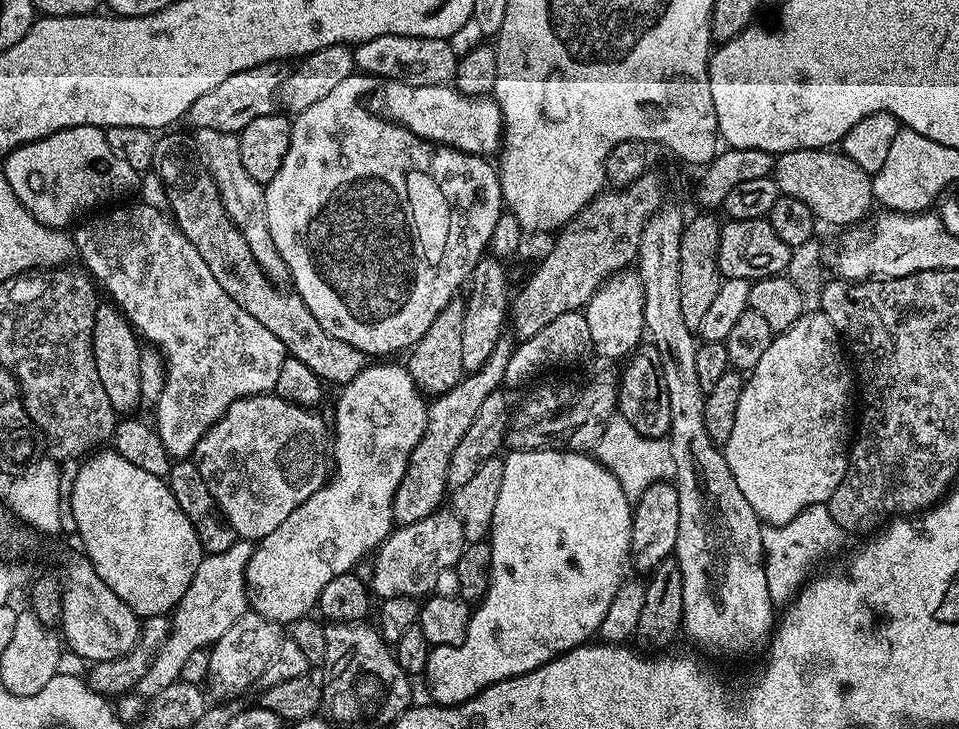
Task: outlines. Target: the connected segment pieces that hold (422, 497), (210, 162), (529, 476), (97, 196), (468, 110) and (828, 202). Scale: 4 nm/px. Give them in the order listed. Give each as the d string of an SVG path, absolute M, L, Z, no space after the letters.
M502 338L494 346L494 354L490 354L490 358L486 358L486 362L480 369L467 373L464 379L456 383L449 392L443 392L441 396L435 397L431 401L428 425L418 446L414 446L412 460L394 494L392 518L397 525L422 522L422 518L426 518L443 505L440 504L443 500L445 503L446 493L449 491L450 454L454 454L458 442L462 442L462 434L466 434L466 430L470 430L470 422L474 422L474 414L478 414L478 410L482 410L482 402L486 402L486 398L497 392L504 384L506 366L512 357L513 347L511 339Z
M205 128L195 129L194 135L194 147L210 170L214 186L218 186L222 206L226 206L226 214L234 222L234 226L242 230L242 238L246 238L246 246L250 246L250 254L254 254L254 262L258 262L258 266L273 285L287 285L290 280L288 267L286 262L282 262L282 254L278 254L278 246L274 246L274 238L270 235L270 222L266 222L264 185L254 182L254 178L250 178L250 174L242 166L242 154L238 151L239 135L235 132Z
M537 448L535 450L512 450L509 456L503 457L505 476L502 478L502 488L497 495L490 531L492 545L492 573L490 586L486 590L484 599L471 609L468 618L466 638L461 644L454 646L435 646L430 658L426 662L423 679L428 680L428 692L431 703L441 706L465 704L490 686L549 664L551 660L562 655L563 652L574 650L579 644L587 644L599 633L602 618L606 618L606 610L610 610L610 602L618 594L618 586L626 578L624 567L629 567L630 530L632 529L632 510L628 495L618 486L618 478L606 466L602 466L595 455L586 452L559 452L553 448Z
M94 126L63 128L45 140L22 144L3 157L2 175L10 182L10 190L14 190L18 202L22 202L38 223L64 230L71 220L79 221L85 214L104 206L99 204L128 196L135 188L137 191L141 173L130 170L130 165L110 150L104 133L105 129Z
M394 80L385 88L388 89L384 92L383 115L401 124L418 138L485 158L499 153L504 135L504 117L501 116L495 99L487 96L465 96L451 83L416 88L413 84Z
M803 148L779 153L774 179L783 195L806 202L817 221L823 223L825 220L828 224L856 224L874 204L872 176L840 150Z

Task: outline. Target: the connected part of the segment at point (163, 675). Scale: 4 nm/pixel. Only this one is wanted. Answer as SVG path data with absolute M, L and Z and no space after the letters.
M237 539L230 550L222 550L222 554L207 554L201 559L198 570L194 570L190 586L186 586L186 594L182 594L171 613L166 642L153 658L146 674L136 684L135 691L141 697L157 696L166 690L166 686L177 683L186 658L190 658L194 650L215 644L222 634L226 634L226 630L230 630L230 626L234 626L234 622L238 622L238 618L248 615L250 605L244 568L250 562L253 547L253 541Z

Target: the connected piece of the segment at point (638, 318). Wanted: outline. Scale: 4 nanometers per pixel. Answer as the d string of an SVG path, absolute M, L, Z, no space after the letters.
M635 271L617 272L601 284L599 290L588 299L582 309L586 326L590 326L592 351L608 360L627 357L636 351L645 339L644 286Z

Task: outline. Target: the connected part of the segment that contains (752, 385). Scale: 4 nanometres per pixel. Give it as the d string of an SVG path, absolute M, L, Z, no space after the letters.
M819 310L805 311L790 330L773 335L770 347L766 349L766 354L762 354L762 359L758 361L758 366L754 366L750 375L744 381L742 398L738 398L738 414L734 414L734 430L730 430L730 438L722 446L722 451L726 462L730 466L730 474L734 474L734 482L738 482L738 490L746 497L746 502L754 506L754 514L768 526L785 524L790 522L802 510L806 510L812 504L827 504L828 499L838 490L838 482L848 469L848 454L850 451L850 441L854 436L854 372L850 367L849 357L841 341L840 335L834 330L834 322L826 318L826 314Z

